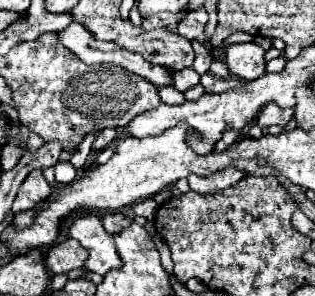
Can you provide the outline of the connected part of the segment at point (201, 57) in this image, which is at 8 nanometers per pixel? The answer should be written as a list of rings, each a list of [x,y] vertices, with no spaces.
[[[196,40],[192,42],[192,48],[194,48],[194,54],[196,54],[192,68],[196,68],[200,74],[206,74],[206,72],[208,72],[208,68],[210,68],[210,64],[212,64],[208,50],[206,50],[200,42],[196,42]]]

